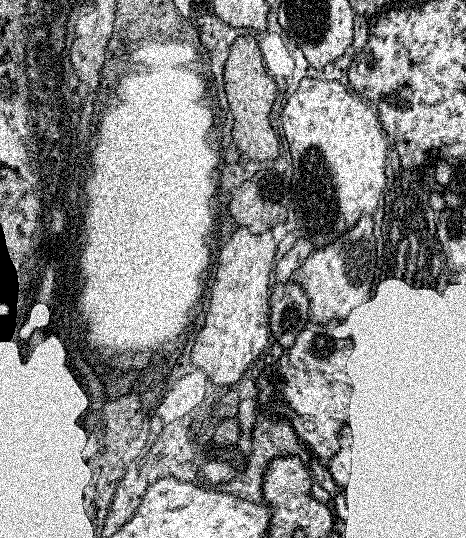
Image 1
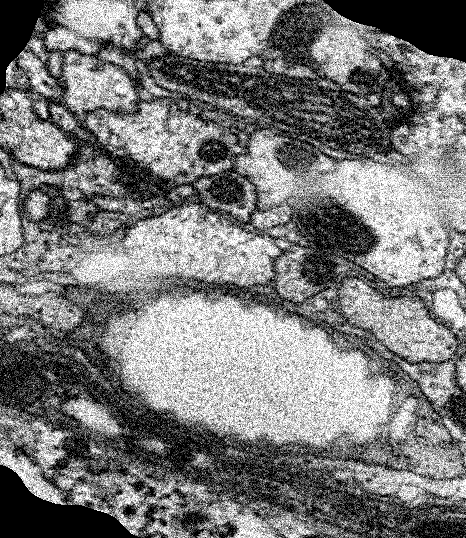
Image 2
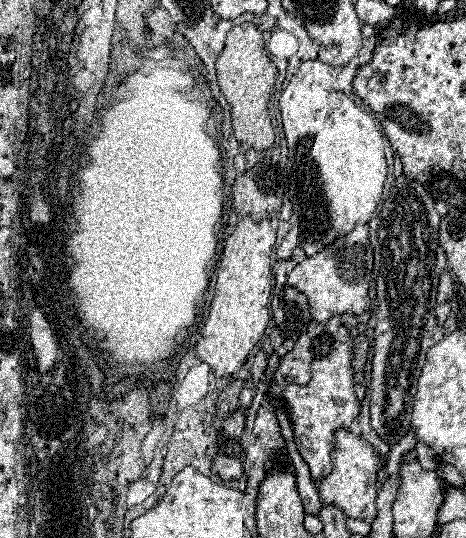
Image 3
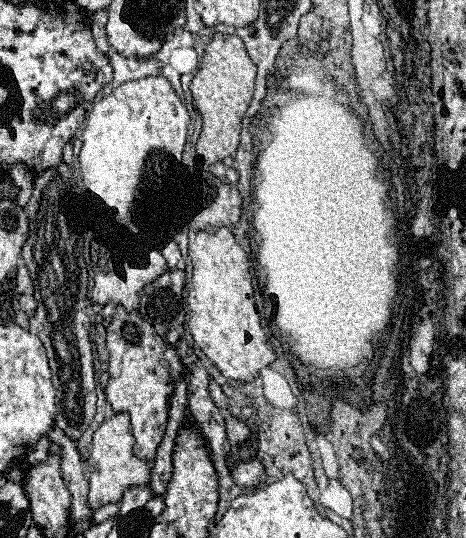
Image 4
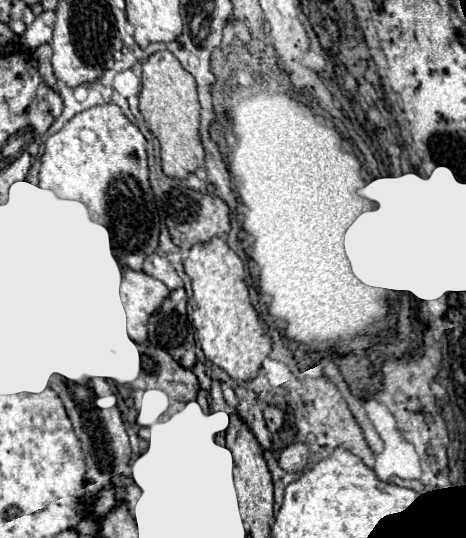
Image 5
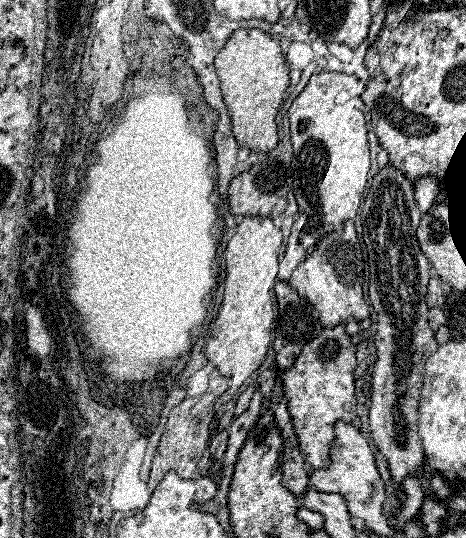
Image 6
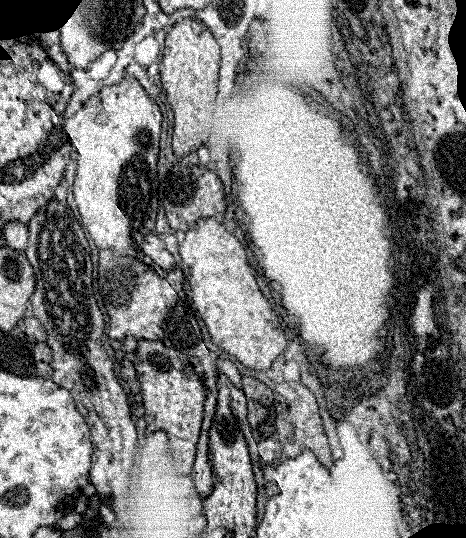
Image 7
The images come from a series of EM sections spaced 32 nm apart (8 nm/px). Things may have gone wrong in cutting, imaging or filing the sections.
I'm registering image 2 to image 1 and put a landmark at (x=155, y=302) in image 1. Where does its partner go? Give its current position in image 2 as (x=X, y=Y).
(x=170, y=337)

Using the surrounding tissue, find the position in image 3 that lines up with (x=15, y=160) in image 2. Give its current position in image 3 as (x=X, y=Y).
(x=257, y=530)

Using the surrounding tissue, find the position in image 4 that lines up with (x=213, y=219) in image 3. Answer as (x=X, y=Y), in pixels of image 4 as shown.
(x=263, y=232)

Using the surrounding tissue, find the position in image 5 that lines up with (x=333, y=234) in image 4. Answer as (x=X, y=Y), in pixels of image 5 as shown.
(x=324, y=218)

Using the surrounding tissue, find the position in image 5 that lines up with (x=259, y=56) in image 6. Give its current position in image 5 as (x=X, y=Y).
(x=160, y=79)

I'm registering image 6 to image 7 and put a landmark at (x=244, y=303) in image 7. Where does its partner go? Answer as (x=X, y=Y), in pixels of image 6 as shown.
(x=241, y=306)

